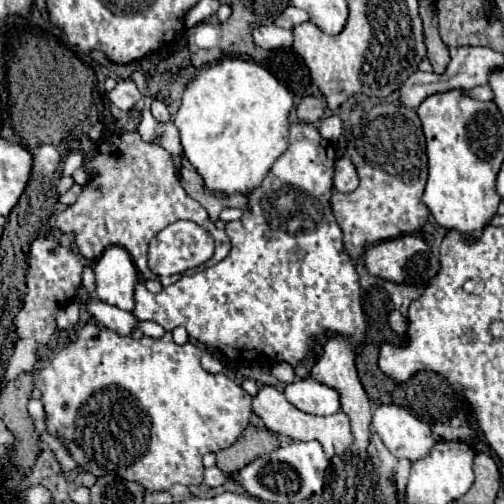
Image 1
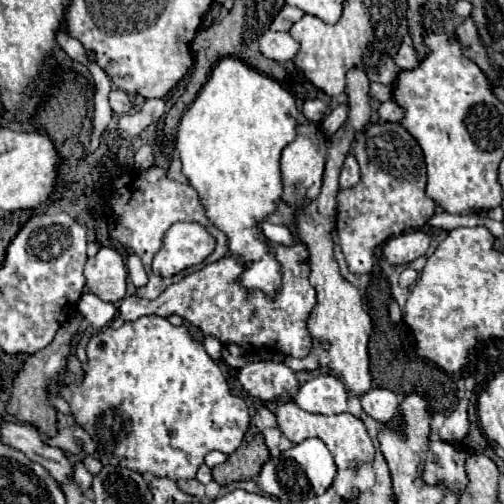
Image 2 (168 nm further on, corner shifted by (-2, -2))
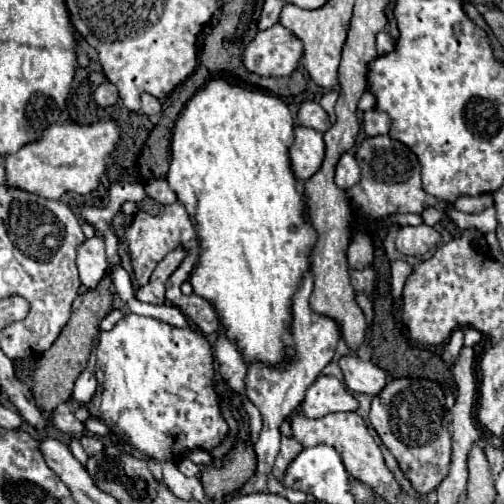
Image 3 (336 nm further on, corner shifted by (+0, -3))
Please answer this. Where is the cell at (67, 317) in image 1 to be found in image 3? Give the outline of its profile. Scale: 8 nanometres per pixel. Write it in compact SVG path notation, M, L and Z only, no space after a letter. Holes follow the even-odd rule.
M84 369L84 371L78 375L76 383L74 383L72 399L74 399L76 403L82 403L82 405L86 405L86 403L88 403L88 401L94 397L94 393L96 393L96 387L98 387L98 383L96 383L96 377L94 377L94 373L90 373L88 369Z

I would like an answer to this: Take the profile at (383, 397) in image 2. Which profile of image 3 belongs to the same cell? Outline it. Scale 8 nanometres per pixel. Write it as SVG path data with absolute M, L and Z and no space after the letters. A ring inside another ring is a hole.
M354 353L340 357L338 365L344 373L344 383L356 393L376 395L386 385L386 371L372 361L362 361Z

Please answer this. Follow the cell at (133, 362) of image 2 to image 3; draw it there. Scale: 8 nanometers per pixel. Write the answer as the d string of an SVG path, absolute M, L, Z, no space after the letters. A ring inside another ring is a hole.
M126 313L112 331L102 331L96 347L96 379L98 393L90 401L92 417L98 415L114 435L126 435L134 447L138 447L150 459L182 457L184 449L212 449L228 433L228 425L220 413L218 395L214 391L214 367L212 351L202 333L190 329L178 329L154 317L142 317Z

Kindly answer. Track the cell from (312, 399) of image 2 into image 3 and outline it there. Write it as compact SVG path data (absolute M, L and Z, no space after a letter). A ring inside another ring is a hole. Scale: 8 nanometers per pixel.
M320 375L306 391L302 411L306 417L324 417L336 411L356 411L358 401L348 393L342 381L336 377Z

